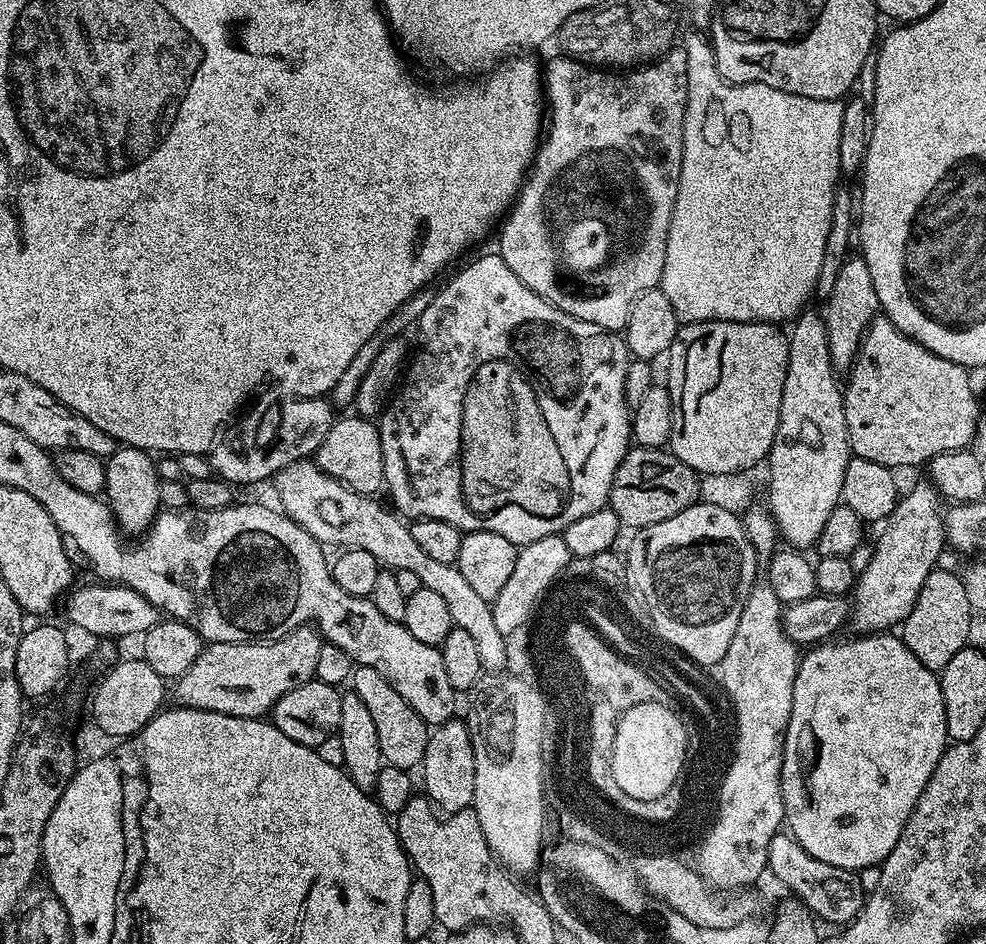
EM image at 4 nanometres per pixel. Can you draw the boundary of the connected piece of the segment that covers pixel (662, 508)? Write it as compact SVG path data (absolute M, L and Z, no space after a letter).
M632 446L614 474L608 504L625 529L639 530L654 526L654 522L666 522L666 518L674 518L697 503L701 499L700 483L697 472L670 450Z

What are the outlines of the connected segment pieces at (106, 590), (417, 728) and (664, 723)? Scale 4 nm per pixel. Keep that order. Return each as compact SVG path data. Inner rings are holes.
M91 582L73 587L63 601L62 609L68 615L68 620L76 628L89 632L95 638L117 638L116 636L132 636L148 632L159 624L162 613L138 590L130 590L124 584L109 584L107 582Z
M353 667L350 688L358 694L358 698L362 698L373 718L378 733L378 746L382 746L384 763L409 770L415 769L415 764L417 767L424 759L429 725L425 724L422 718L418 718L418 714L414 714L410 702L406 702L406 698L402 698L402 694L398 694L398 690L394 690L394 686L390 686L390 682L386 682L386 678L378 674L378 670Z
M642 702L638 706L630 706L628 716L622 718L620 740L614 741L612 766L614 779L624 788L628 788L631 796L642 799L656 799L674 784L679 772L686 766L680 762L680 752L684 752L684 744L689 740L689 729L684 728L675 707L658 702Z

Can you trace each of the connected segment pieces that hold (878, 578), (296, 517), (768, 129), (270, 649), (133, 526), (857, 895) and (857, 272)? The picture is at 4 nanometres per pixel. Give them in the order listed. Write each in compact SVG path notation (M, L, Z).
M931 483L916 484L896 501L894 510L883 521L876 553L859 569L854 591L850 596L850 628L856 634L888 632L903 625L914 610L918 594L926 578L937 567L940 551L946 548L942 497Z
M312 458L287 464L276 473L274 483L276 496L280 499L279 507L284 515L305 528L319 544L333 544L336 550L370 550L370 554L374 554L374 558L378 558L378 562L385 569L411 570L418 577L422 588L434 590L434 594L440 595L446 606L450 606L453 625L466 630L466 634L474 638L481 665L492 674L505 671L508 663L507 639L494 622L489 600L481 598L468 585L462 570L458 570L455 564L434 562L434 558L429 558L414 542L408 524L391 507L383 508L378 502L379 499L363 496L361 492L345 486L342 481L326 475Z
M689 31L688 41L683 43L686 50L686 60L688 61L688 105L684 111L684 149L682 150L682 170L680 171L680 181L678 182L678 198L674 202L674 214L670 218L670 230L668 231L668 249L666 250L666 260L662 266L662 278L659 288L670 298L670 306L674 306L676 319L681 322L691 322L694 320L733 320L734 322L746 322L747 324L774 324L783 325L783 320L787 322L795 321L796 317L805 311L804 303L816 290L818 282L818 270L822 270L822 254L826 254L826 196L824 200L824 184L820 181L820 108L821 101L802 98L798 94L786 94L782 90L774 90L774 86L765 84L729 84L723 80L716 65L716 59L712 53L712 45L707 39L704 40L699 31Z
M305 626L295 628L278 640L251 644L231 644L230 642L208 644L200 651L198 658L194 658L194 666L190 666L190 670L186 670L186 674L182 674L175 681L175 703L185 708L197 708L251 720L267 717L278 702L278 698L282 698L282 694L290 694L290 690L316 679L318 650L321 643L322 637L319 631L315 627Z
M121 445L114 455L105 459L104 468L104 496L121 531L127 535L134 534L133 536L146 532L162 508L161 478L157 474L155 459L143 448Z
M787 831L777 832L770 842L767 871L773 872L792 891L789 893L812 911L817 921L847 926L864 911L866 888L860 885L861 877L845 868L830 866L830 862L818 862L818 858L802 850L802 846Z
M856 254L845 260L838 270L838 278L834 278L834 290L830 290L825 304L828 305L822 308L822 315L826 326L826 342L830 348L830 362L837 370L851 369L860 352L860 343L864 341L864 331L876 319L880 306L863 256Z

